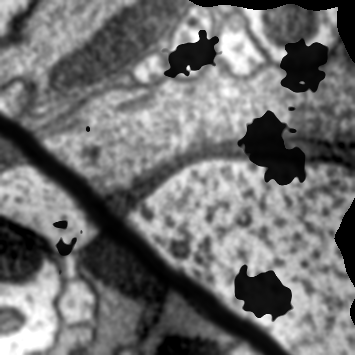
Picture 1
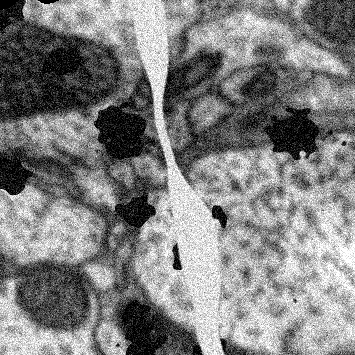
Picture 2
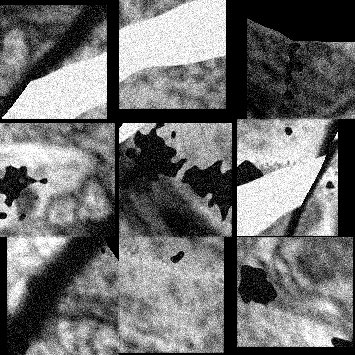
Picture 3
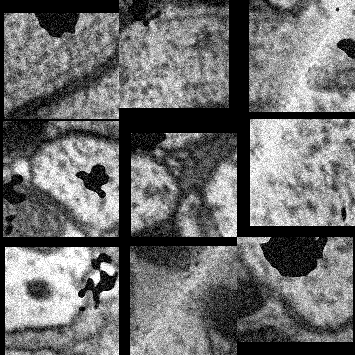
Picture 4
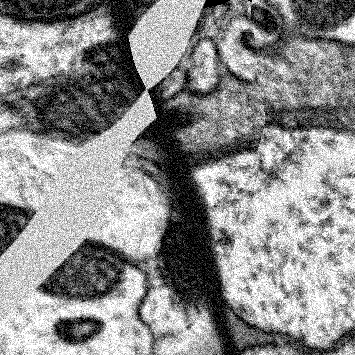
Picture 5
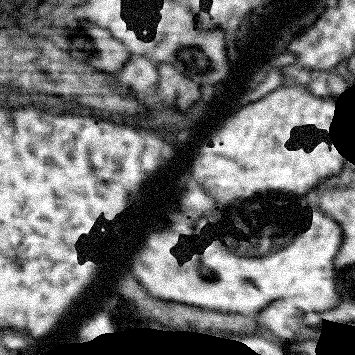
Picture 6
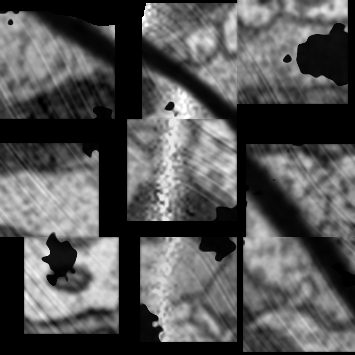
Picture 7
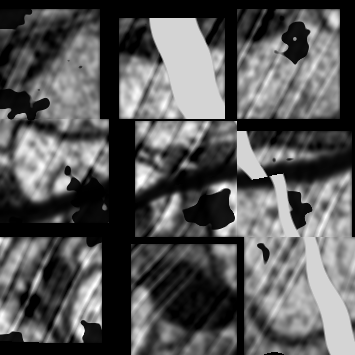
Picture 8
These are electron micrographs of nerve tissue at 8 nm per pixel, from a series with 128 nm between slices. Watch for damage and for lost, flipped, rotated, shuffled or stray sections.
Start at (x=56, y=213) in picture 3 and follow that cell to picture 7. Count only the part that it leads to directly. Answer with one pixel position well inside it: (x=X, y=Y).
(x=204, y=41)

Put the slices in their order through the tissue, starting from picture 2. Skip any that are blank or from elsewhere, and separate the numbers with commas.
2, 6, 3, 5, 7, 1, 4, 8

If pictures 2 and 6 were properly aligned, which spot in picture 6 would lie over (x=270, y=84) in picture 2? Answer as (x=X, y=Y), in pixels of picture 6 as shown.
(x=89, y=57)

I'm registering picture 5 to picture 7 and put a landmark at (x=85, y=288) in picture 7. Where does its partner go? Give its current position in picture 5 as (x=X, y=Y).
(x=83, y=338)

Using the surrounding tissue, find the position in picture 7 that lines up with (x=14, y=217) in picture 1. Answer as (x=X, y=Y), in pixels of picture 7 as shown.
(x=23, y=226)

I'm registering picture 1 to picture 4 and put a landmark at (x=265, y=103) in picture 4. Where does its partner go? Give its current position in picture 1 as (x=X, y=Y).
(x=183, y=161)

